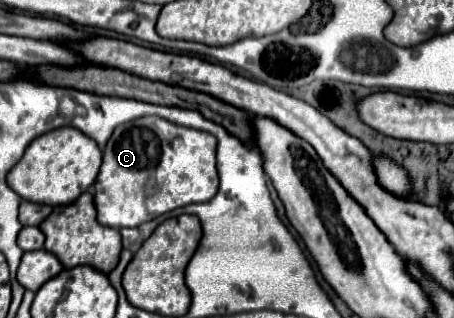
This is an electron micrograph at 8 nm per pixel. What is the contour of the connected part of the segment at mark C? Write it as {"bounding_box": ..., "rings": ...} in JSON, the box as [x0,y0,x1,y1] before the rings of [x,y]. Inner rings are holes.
{"bounding_box":[94,115,218,227],"rings":[[[148,115],[148,117],[140,117],[128,123],[122,123],[114,129],[112,137],[108,139],[106,147],[104,147],[104,159],[102,159],[102,167],[98,173],[98,179],[94,183],[94,203],[96,203],[96,211],[98,211],[98,221],[106,227],[138,227],[146,221],[152,221],[156,215],[160,215],[160,211],[168,209],[174,201],[172,207],[184,207],[190,203],[202,203],[202,201],[210,201],[216,191],[218,191],[218,173],[216,173],[216,137],[206,133],[206,131],[196,131],[190,127],[182,127],[182,125],[174,125],[162,117],[156,115]],[[164,155],[178,155],[178,187],[172,187],[172,193],[166,189],[158,189],[158,199],[150,199],[150,181],[152,185],[160,181],[160,173],[164,171],[162,163],[164,163]]]}

